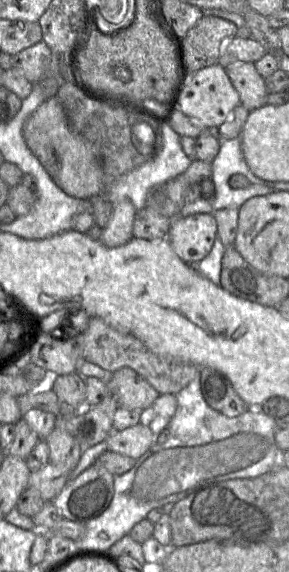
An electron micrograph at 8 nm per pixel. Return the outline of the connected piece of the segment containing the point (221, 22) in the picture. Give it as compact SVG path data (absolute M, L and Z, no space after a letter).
M215 16L202 17L183 38L185 61L191 74L217 63L226 43L238 35L234 23Z

